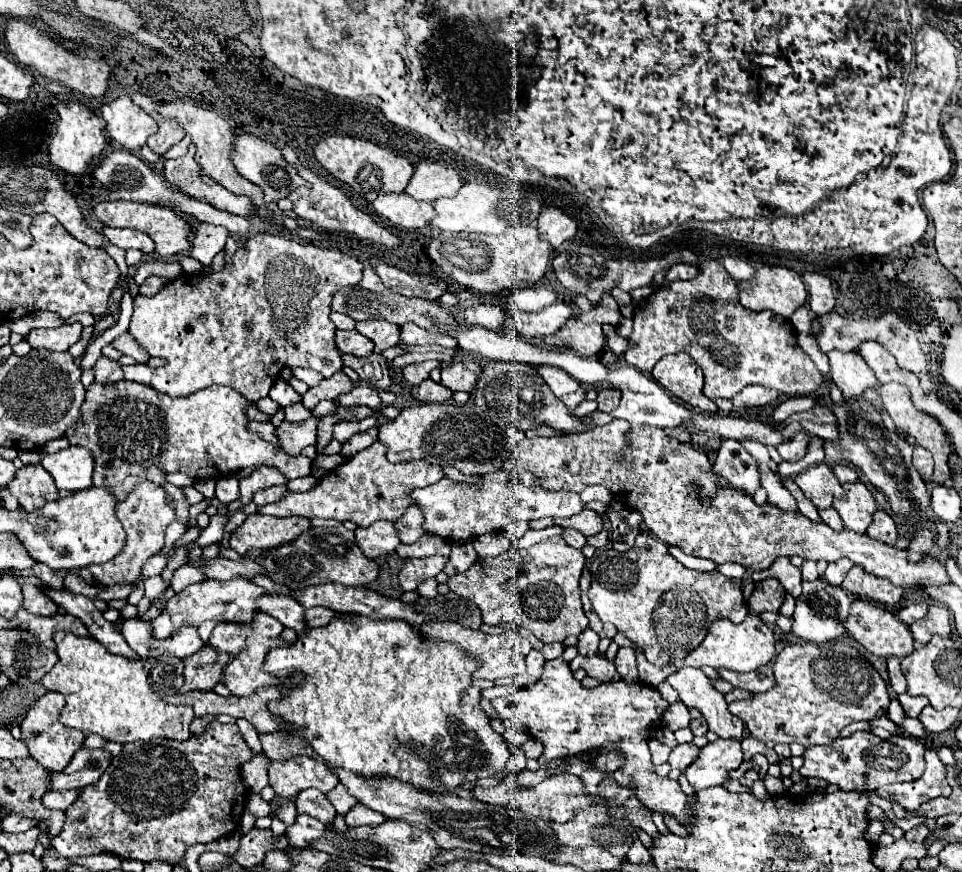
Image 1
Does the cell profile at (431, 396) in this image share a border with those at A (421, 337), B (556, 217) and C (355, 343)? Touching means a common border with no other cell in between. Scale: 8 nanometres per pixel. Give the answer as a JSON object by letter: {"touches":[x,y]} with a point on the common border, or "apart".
{"A":"apart","B":"apart","C":"apart"}

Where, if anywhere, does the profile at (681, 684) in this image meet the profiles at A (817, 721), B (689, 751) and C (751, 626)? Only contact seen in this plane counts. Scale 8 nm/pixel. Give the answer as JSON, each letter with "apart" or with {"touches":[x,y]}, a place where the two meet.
{"A":{"touches":[738,717]},"B":"apart","C":{"touches":[688,666]}}

